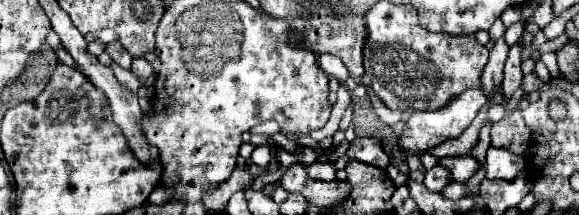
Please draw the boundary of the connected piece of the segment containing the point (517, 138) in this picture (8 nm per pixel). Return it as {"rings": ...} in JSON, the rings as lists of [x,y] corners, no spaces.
{"rings":[[[515,107],[491,127],[491,147],[503,147],[523,155],[531,143],[531,129],[525,125],[521,109]]]}

